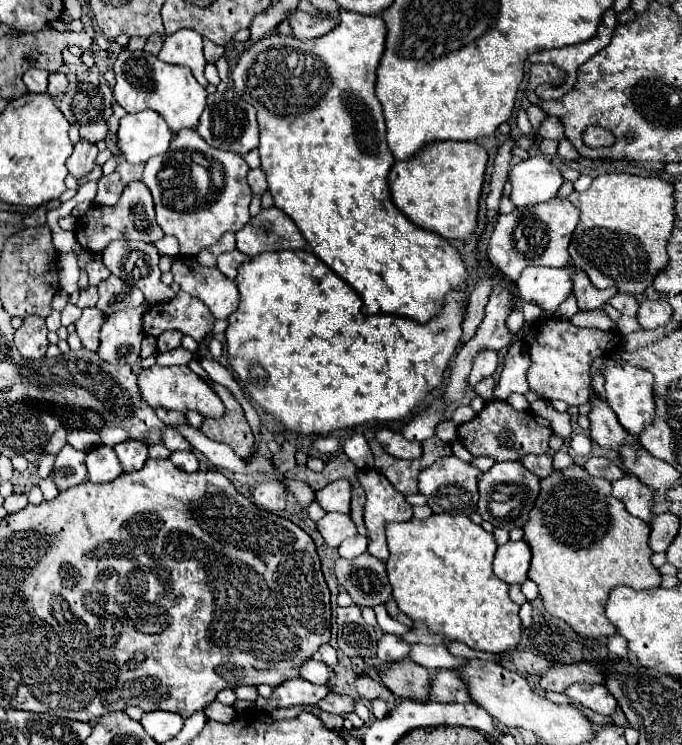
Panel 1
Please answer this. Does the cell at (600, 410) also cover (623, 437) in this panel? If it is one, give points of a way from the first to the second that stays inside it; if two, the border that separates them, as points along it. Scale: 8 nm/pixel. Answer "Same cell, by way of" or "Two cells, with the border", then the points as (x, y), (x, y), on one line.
Same cell, by way of (611, 423)

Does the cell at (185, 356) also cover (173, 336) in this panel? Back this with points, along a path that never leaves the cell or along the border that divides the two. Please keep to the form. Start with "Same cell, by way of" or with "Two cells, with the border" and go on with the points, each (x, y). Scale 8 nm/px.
Two cells, with the border (157, 354), (166, 353), (169, 352), (171, 349), (176, 349), (177, 347), (181, 346)

